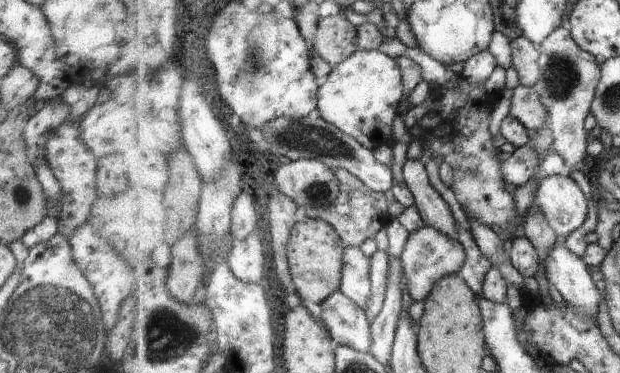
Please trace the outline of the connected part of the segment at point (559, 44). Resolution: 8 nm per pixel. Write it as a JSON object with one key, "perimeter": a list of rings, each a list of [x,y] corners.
{"perimeter":[[[560,27],[559,29],[557,29],[556,32],[553,33],[552,36],[549,37],[548,40],[545,41],[544,44],[540,45],[539,47],[540,47],[540,50],[541,50],[541,58],[539,59],[539,66],[541,66],[541,78],[539,79],[539,82],[536,84],[536,87],[539,90],[539,94],[541,94],[541,100],[543,100],[543,104],[545,104],[545,106],[547,107],[547,110],[549,111],[549,114],[551,116],[550,119],[549,119],[549,122],[551,122],[551,128],[553,128],[553,132],[555,132],[555,150],[558,152],[559,155],[561,155],[564,158],[564,160],[567,163],[570,164],[570,167],[569,167],[569,169],[567,171],[569,171],[571,167],[577,168],[578,170],[587,170],[586,163],[590,159],[590,157],[589,157],[589,155],[587,153],[587,146],[589,146],[589,131],[587,130],[587,128],[585,128],[585,122],[587,122],[587,118],[589,118],[589,114],[591,114],[591,112],[592,112],[593,103],[595,102],[595,98],[597,98],[597,88],[599,88],[599,84],[601,84],[601,78],[603,78],[602,65],[600,64],[598,57],[596,57],[591,52],[587,52],[587,50],[585,50],[585,48],[583,48],[579,44],[579,42],[577,42],[577,40],[575,40],[575,38],[573,38],[572,31],[568,30],[567,28]]]}

